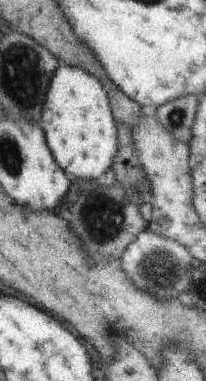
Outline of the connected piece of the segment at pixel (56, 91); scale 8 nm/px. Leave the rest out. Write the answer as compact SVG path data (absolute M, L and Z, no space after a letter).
M61 65L53 77L48 99L46 109L51 107L55 115L49 119L49 123L41 125L41 130L45 133L57 164L71 173L71 177L75 175L77 179L97 183L101 177L102 182L105 173L113 167L115 155L119 153L118 123L104 85L83 68Z

